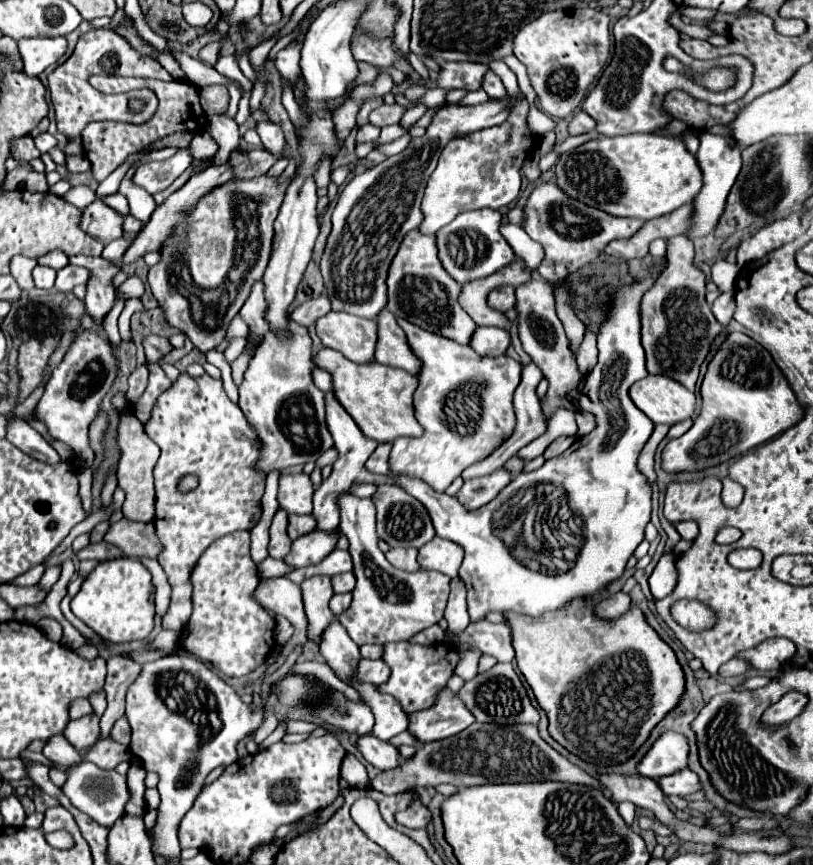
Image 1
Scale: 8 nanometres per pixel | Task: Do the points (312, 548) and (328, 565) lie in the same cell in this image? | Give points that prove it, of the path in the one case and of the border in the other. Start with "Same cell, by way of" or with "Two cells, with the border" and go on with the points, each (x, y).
Two cells, with the border (294, 568), (316, 565), (336, 549)

